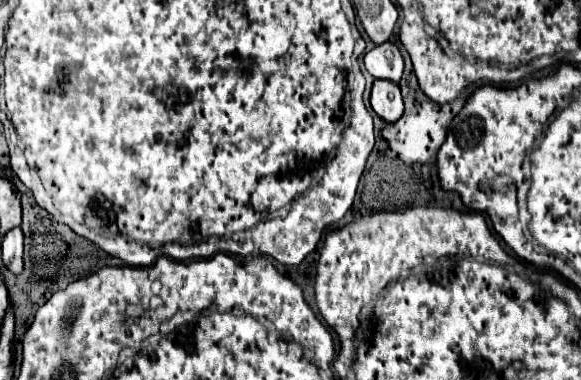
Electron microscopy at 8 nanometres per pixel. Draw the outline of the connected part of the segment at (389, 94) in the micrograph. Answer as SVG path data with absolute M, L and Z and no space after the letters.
M375 80L371 92L371 106L381 120L397 122L403 116L403 100L399 86L387 84L387 80Z

